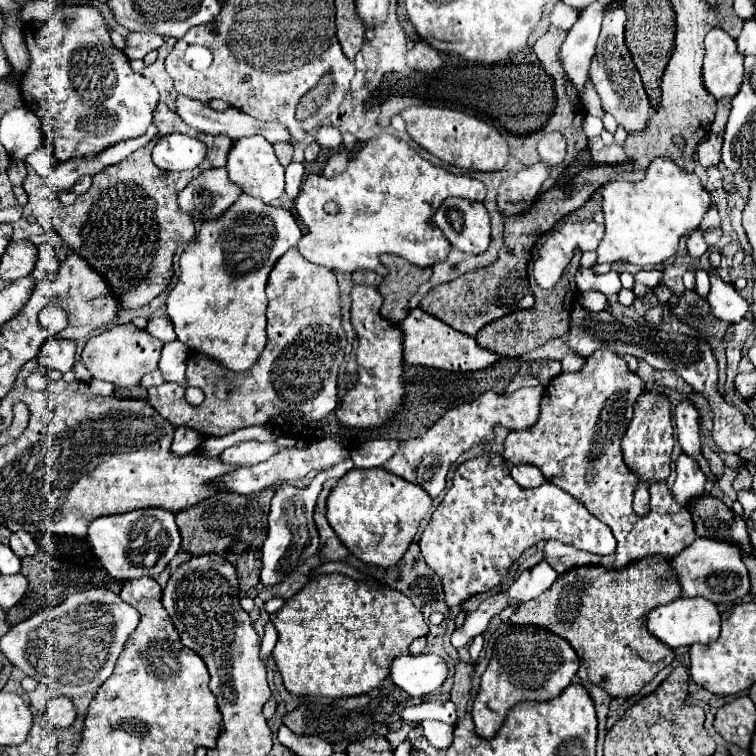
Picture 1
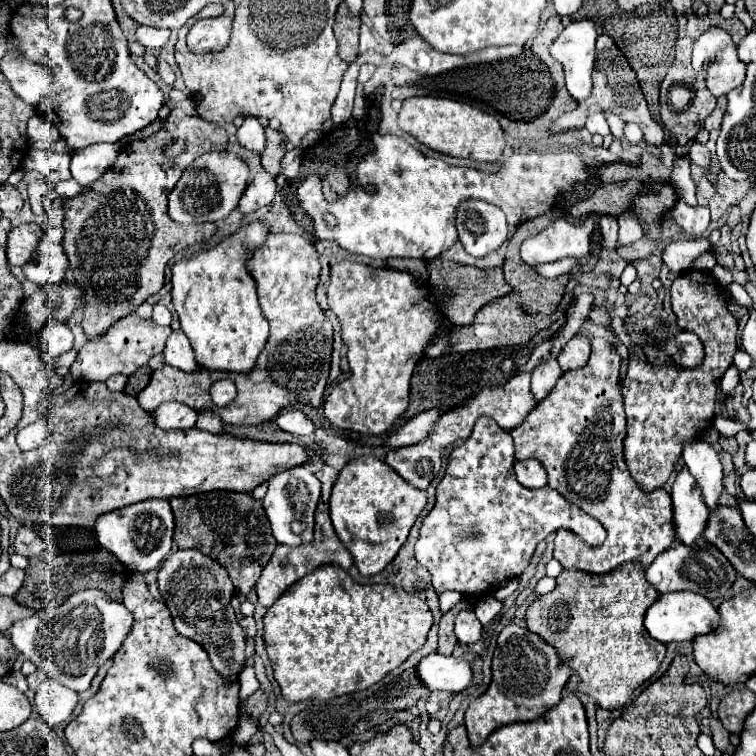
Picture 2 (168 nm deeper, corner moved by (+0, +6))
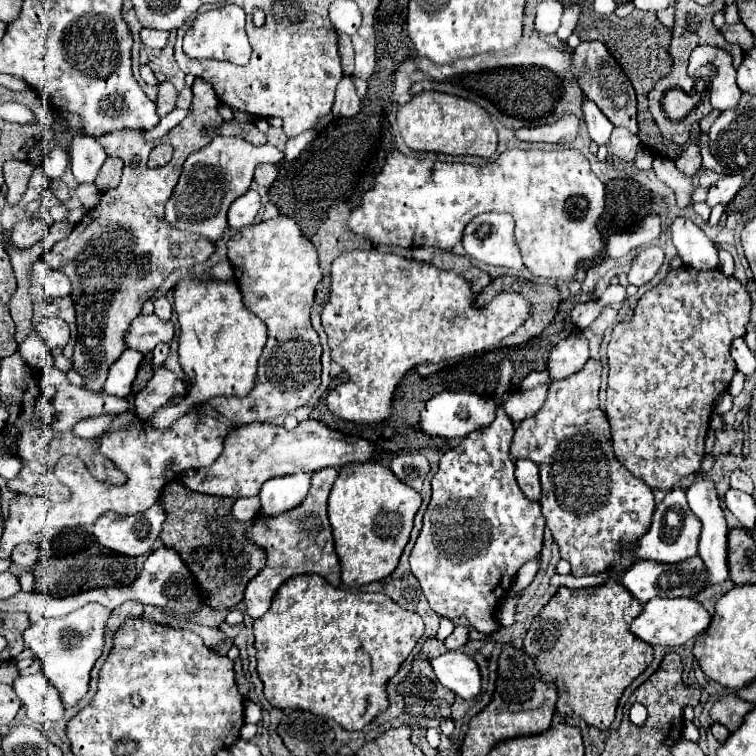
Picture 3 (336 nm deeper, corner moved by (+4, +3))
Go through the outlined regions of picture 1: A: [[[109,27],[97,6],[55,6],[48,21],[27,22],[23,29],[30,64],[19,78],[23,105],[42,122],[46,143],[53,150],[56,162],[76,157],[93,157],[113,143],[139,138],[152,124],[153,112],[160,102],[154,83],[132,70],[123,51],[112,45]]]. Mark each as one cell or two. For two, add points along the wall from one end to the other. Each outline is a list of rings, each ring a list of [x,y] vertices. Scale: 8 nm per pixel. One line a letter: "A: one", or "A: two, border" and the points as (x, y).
A: one

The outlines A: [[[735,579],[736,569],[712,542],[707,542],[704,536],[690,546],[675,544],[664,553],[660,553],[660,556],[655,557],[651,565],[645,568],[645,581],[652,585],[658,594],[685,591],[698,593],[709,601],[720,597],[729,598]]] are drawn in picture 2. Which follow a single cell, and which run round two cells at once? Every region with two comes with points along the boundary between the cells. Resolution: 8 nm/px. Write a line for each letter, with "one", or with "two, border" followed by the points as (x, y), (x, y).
A: one

